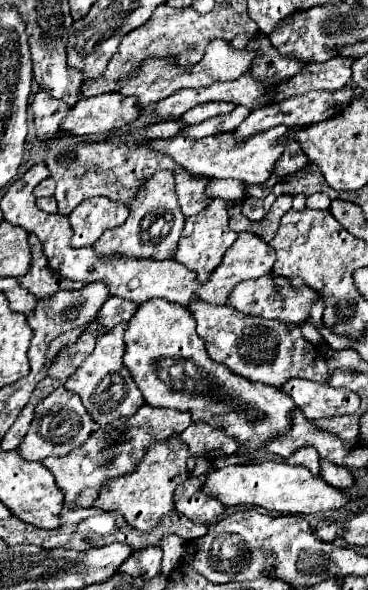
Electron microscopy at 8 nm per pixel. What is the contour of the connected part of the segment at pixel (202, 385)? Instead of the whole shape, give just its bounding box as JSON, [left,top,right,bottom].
[123,299,293,459]

